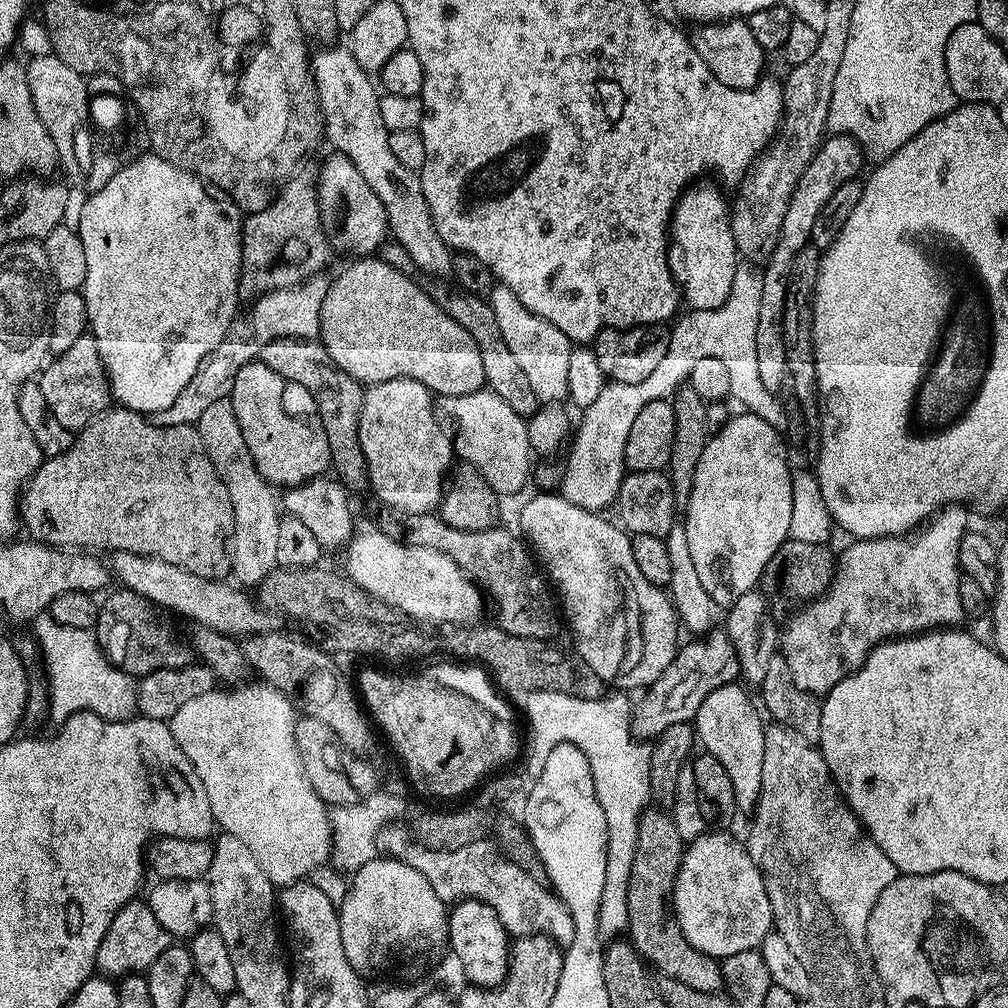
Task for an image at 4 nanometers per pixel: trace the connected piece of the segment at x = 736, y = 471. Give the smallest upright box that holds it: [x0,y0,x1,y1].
[682,410,794,606]

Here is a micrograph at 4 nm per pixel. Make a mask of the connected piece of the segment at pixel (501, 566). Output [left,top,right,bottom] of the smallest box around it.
[407,512,562,641]

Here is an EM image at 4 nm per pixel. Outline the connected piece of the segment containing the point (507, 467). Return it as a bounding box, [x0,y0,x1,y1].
[443,390,534,494]

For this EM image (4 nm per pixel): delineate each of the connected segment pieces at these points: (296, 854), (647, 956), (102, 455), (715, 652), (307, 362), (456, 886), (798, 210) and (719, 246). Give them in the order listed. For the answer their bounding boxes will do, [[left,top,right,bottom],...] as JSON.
[[167,682,332,886],[627,806,724,992],[18,406,234,581],[632,630,741,742],[258,340,369,488],[379,822,574,946],[756,134,866,394],[670,182,738,310]]

